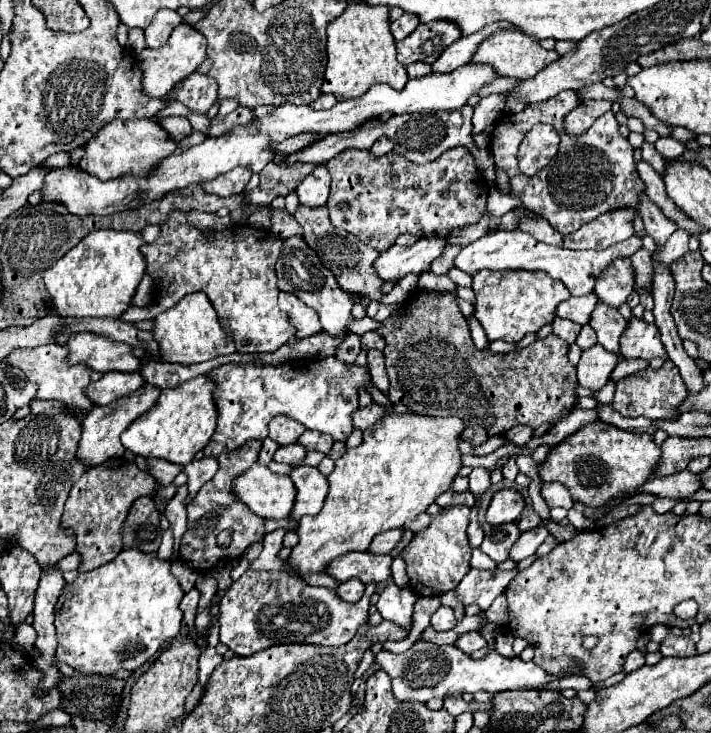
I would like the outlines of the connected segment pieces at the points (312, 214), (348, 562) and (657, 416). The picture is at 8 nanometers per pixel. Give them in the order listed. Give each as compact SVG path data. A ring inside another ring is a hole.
M299 206L297 214L295 214L295 220L301 224L303 228L303 238L307 240L307 244L317 250L317 256L319 260L323 262L325 268L329 268L333 272L333 276L337 278L339 282L339 288L345 290L345 292L355 292L359 296L365 296L369 300L377 300L381 302L381 286L383 286L383 280L375 274L375 268L373 268L373 262L379 258L379 250L371 248L371 246L365 246L361 244L355 236L347 234L345 230L341 228L335 228L331 222L329 222L329 214L327 214L327 208L303 208Z
M351 552L347 556L339 556L331 564L327 564L325 574L335 578L337 582L345 582L349 578L359 578L363 584L385 582L391 576L391 556L375 556L371 552Z
M665 360L665 364L659 370L647 368L641 372L635 372L623 380L619 380L615 384L615 396L611 406L629 418L635 416L647 416L653 420L677 420L681 416L679 406L683 404L683 400L687 398L687 386L683 384L683 378L679 376L679 370L675 368L675 364L671 364L671 360Z

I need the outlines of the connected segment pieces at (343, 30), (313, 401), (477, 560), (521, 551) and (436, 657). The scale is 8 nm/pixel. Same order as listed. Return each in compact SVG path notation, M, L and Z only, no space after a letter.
M349 2L345 12L327 26L327 70L321 86L323 94L333 94L337 102L363 96L373 84L389 84L403 90L407 84L407 70L397 62L395 40L389 30L389 8Z
M337 358L323 360L287 360L279 366L261 362L229 362L207 374L213 382L213 400L217 406L217 428L207 446L205 456L219 456L247 440L267 438L269 422L283 414L301 422L309 430L331 434L345 442L353 430L351 414L357 408L357 388L367 388L367 368L347 366Z
M479 548L472 551L470 565L472 568L480 570L492 570L497 567L497 564L491 560L486 554L481 552Z
M537 526L535 530L529 530L529 532L523 532L519 536L519 540L513 544L511 552L509 552L509 560L513 562L521 562L523 558L535 554L535 550L543 544L543 540L549 536L547 528L545 526Z
M415 642L407 652L403 654L391 654L381 650L375 656L375 662L389 674L393 682L393 694L397 700L417 700L417 702L427 702L431 698L445 698L445 696L461 696L465 692L503 692L503 690L523 690L523 688L535 688L543 686L551 680L553 676L545 674L541 666L529 662L523 662L521 658L503 658L495 650L495 642L489 642L489 652L473 660L471 656L459 652L455 646L437 646L429 642Z

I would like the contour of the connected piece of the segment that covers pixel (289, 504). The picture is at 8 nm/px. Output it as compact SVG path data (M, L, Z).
M253 464L233 480L231 492L251 512L269 520L287 518L295 504L295 486L289 476L273 474L267 466Z

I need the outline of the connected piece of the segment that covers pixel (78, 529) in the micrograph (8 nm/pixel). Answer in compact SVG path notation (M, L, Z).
M125 458L107 460L95 468L89 468L71 488L65 502L61 528L69 528L75 536L75 552L81 556L79 572L89 572L107 564L123 550L121 528L129 514L131 504L141 496L151 496L155 490L155 478L149 472L137 468L135 462Z

